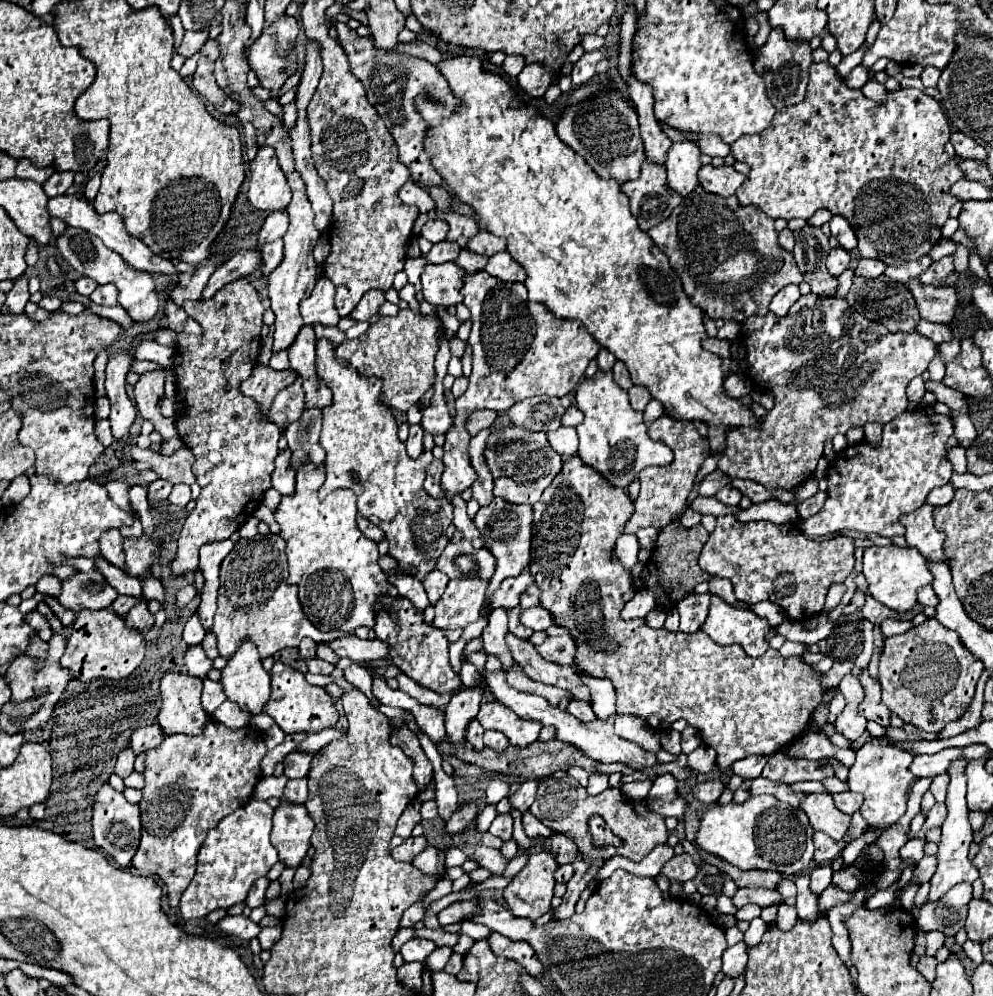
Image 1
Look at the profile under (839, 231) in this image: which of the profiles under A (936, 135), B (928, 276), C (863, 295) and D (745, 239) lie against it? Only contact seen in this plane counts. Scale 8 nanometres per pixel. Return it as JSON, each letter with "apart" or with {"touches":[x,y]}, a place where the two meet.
{"A":{"touches":[850,225]},"B":"apart","C":"apart","D":"apart"}

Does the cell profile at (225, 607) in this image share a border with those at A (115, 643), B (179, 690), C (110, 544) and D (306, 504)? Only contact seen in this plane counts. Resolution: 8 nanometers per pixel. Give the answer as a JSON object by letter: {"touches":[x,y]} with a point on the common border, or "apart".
{"A":"apart","B":"apart","C":"apart","D":{"touches":[298,595]}}

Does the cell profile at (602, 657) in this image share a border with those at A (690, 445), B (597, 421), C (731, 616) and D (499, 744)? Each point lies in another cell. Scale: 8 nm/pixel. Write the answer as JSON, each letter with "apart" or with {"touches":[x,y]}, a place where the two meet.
{"A":{"touches":[630,516]},"B":{"touches":[599,473]},"C":{"touches":[732,644]},"D":"apart"}

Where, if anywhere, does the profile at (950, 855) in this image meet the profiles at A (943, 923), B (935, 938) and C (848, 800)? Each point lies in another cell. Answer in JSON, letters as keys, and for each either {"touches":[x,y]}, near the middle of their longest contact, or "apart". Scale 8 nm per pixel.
{"A":{"touches":[949,890]},"B":"apart","C":"apart"}

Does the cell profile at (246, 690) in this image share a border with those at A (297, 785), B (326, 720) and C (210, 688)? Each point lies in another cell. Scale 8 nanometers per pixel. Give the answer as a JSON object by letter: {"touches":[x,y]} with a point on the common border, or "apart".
{"A":"apart","B":{"touches":[270,694]},"C":{"touches":[223,690]}}

